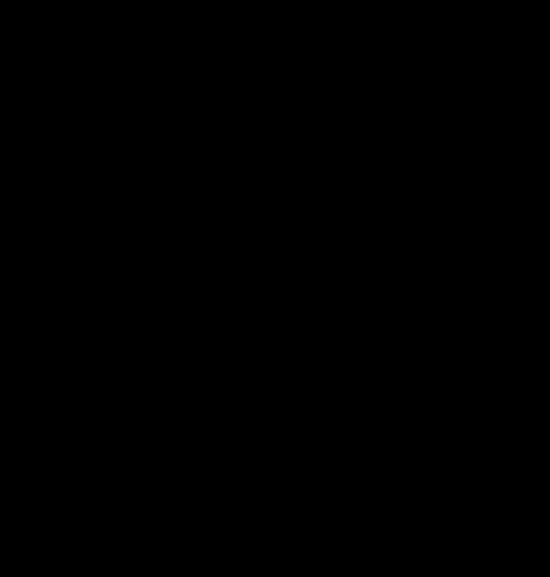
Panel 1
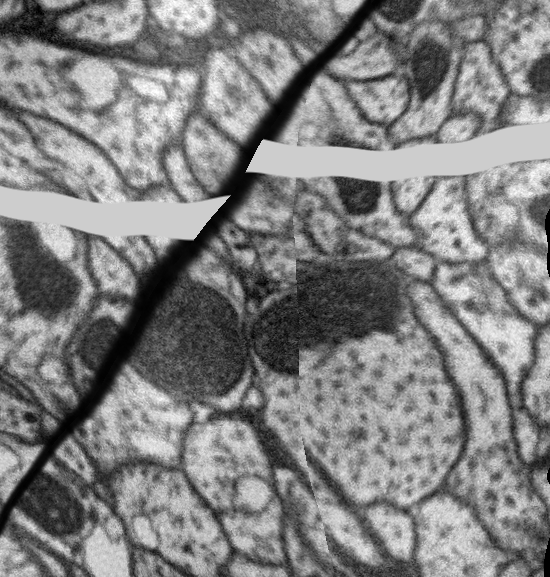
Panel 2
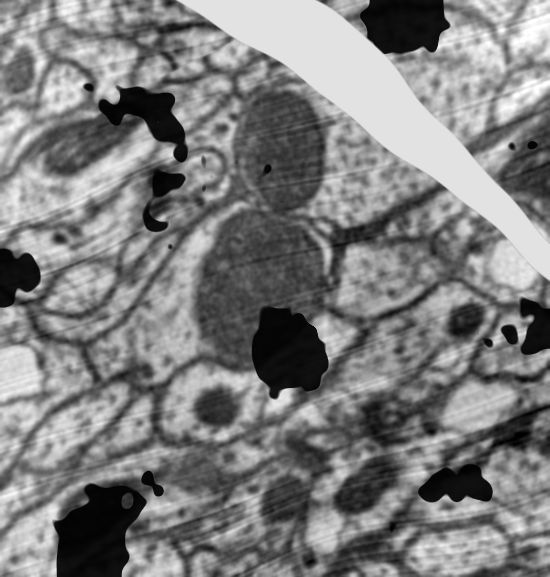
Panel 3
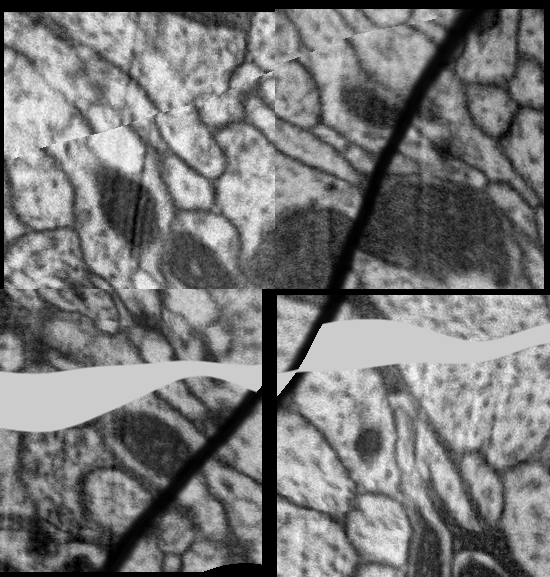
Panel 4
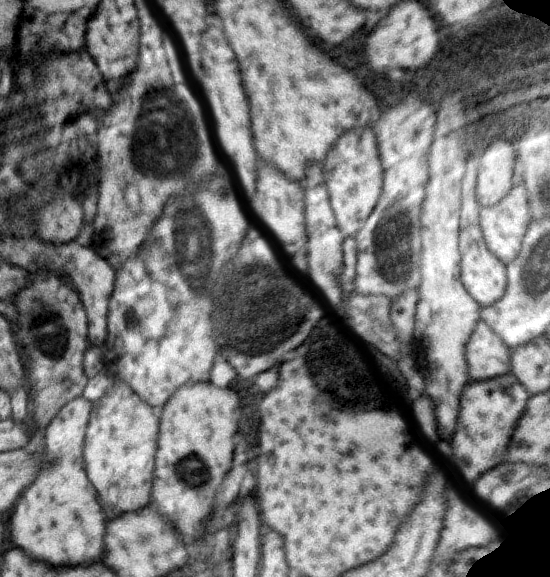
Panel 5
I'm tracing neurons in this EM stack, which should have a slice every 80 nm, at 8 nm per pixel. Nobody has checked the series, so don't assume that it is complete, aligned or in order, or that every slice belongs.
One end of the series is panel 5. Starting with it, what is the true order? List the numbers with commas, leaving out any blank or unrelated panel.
5, 4, 2, 3

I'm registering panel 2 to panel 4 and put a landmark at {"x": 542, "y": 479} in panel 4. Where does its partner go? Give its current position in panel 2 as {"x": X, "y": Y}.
{"x": 452, "y": 508}

